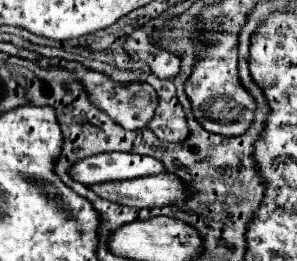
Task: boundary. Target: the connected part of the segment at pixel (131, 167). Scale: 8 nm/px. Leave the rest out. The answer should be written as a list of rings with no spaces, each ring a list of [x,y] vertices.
[[[105,152],[105,154],[89,156],[77,160],[69,168],[69,176],[75,182],[87,186],[99,182],[111,182],[111,180],[129,180],[149,174],[161,174],[161,172],[165,172],[165,168],[161,168],[159,160],[131,152]]]

